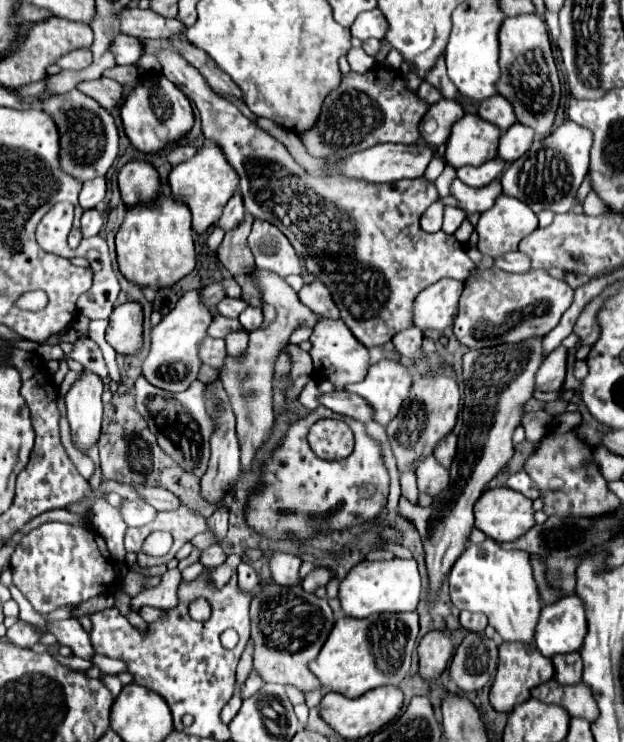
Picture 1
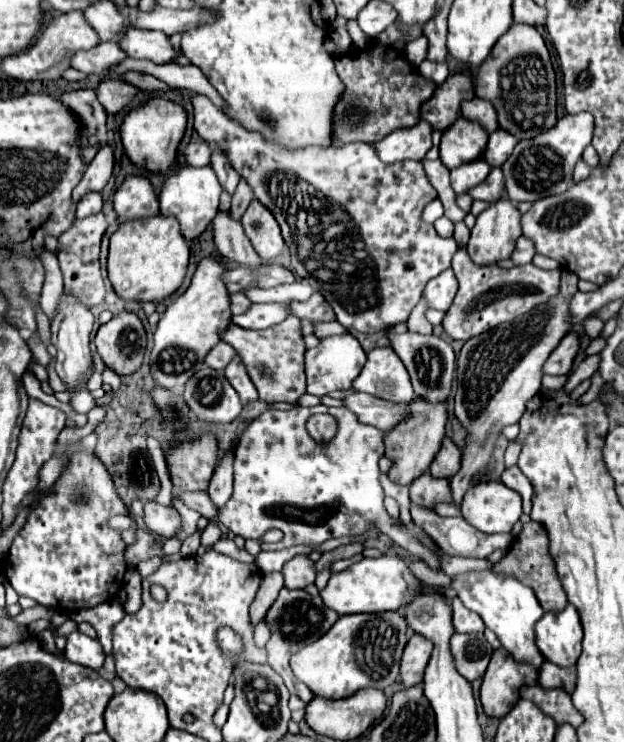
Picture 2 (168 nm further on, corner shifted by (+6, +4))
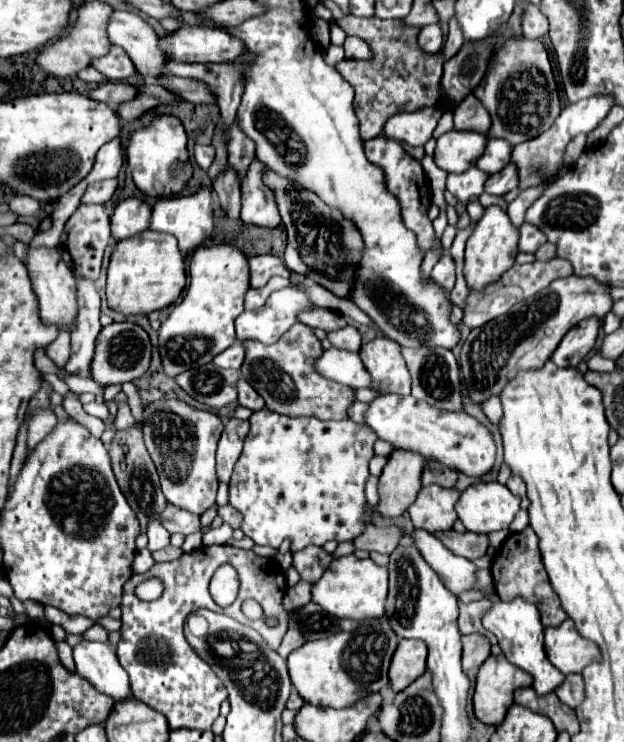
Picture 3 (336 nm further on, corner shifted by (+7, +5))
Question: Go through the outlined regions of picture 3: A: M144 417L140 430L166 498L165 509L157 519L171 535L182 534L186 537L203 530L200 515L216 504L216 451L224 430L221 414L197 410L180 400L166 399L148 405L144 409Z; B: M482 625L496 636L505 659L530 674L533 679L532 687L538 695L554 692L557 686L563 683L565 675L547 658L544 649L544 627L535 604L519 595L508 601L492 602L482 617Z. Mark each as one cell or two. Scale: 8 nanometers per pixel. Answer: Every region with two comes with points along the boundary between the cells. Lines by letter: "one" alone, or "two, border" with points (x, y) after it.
A: two, border (166, 503), (172, 503), (199, 515)
B: one

